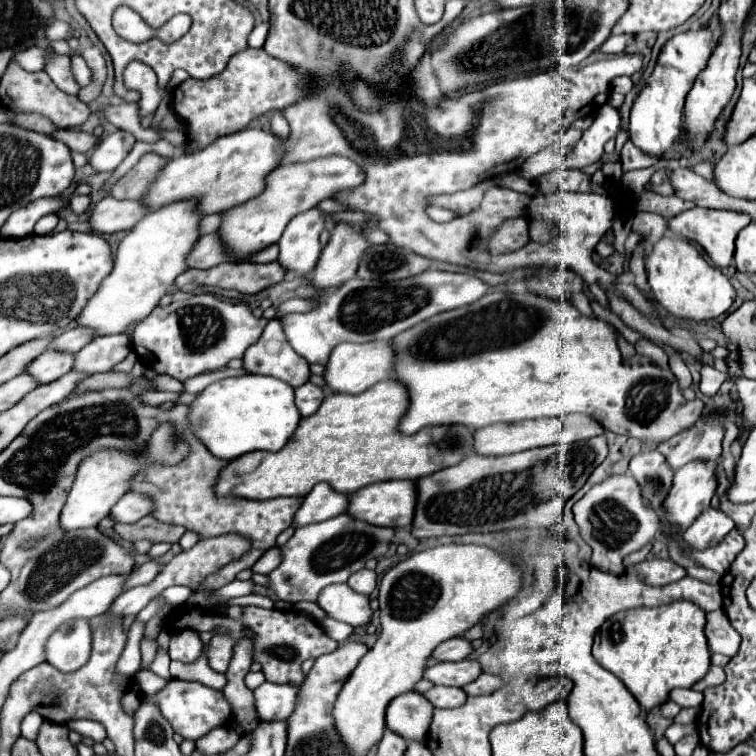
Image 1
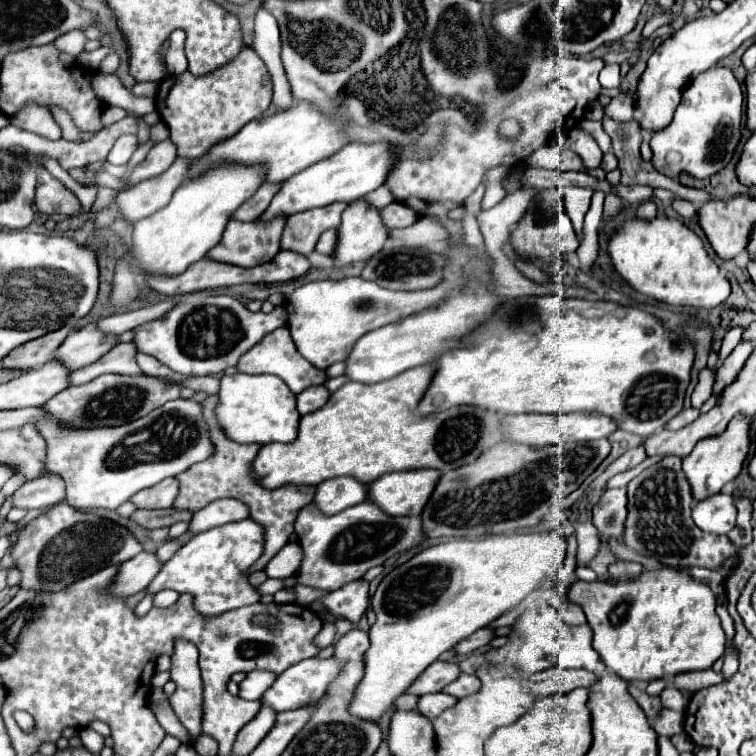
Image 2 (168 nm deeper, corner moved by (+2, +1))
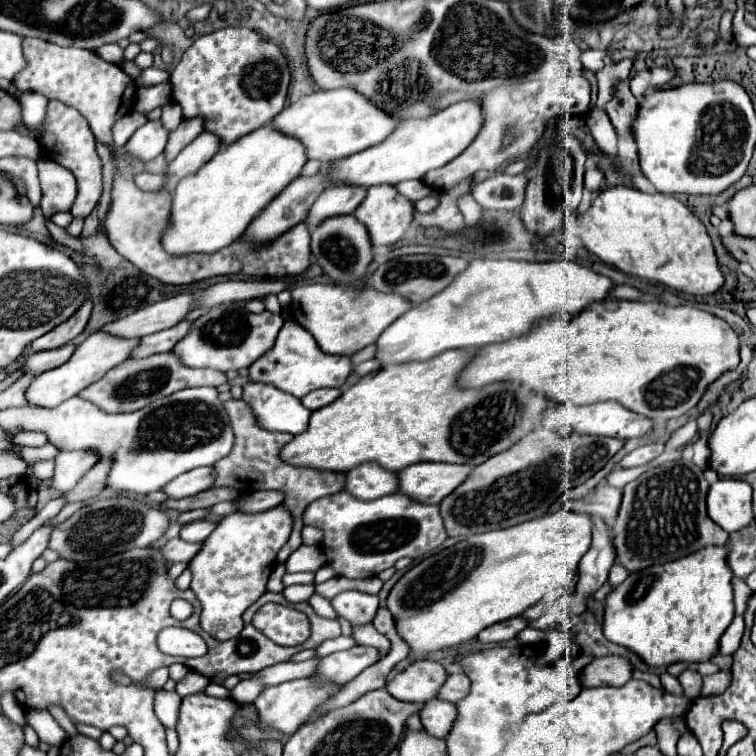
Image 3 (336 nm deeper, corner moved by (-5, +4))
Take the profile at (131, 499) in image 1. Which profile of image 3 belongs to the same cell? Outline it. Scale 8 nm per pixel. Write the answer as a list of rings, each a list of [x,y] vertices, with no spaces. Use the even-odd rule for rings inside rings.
[[[198,467],[184,475],[178,475],[174,481],[170,481],[164,487],[164,493],[168,493],[170,499],[182,499],[182,497],[190,497],[190,495],[210,489],[214,485],[214,481],[216,481],[214,467]]]

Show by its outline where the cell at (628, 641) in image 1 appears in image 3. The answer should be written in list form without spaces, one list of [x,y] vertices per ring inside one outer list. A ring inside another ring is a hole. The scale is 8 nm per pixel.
[[[710,545],[692,555],[676,559],[672,563],[654,565],[650,569],[632,573],[622,585],[618,585],[606,597],[604,609],[604,635],[612,643],[620,643],[640,655],[648,665],[660,667],[678,661],[696,663],[708,661],[718,651],[718,641],[726,627],[734,619],[734,591],[732,591],[732,569],[728,565],[728,545]]]

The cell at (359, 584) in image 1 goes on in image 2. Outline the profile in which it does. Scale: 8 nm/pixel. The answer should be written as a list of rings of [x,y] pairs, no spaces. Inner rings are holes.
[[[359,578],[335,592],[329,592],[325,598],[325,606],[329,606],[333,614],[357,624],[369,606],[369,582]]]

